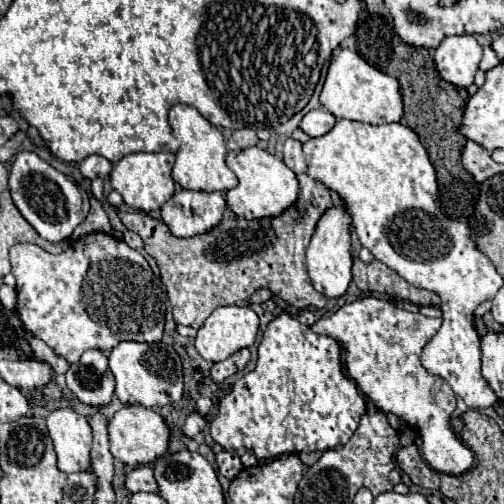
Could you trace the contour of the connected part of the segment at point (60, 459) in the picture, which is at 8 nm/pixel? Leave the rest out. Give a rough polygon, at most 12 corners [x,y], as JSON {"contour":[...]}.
{"contour":[[71,407],[47,417],[57,467],[87,471],[93,437]]}

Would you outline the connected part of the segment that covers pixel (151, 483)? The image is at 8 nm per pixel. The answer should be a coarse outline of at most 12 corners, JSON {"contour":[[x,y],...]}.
{"contour":[[141,465],[125,477],[131,493],[157,491],[153,467]]}

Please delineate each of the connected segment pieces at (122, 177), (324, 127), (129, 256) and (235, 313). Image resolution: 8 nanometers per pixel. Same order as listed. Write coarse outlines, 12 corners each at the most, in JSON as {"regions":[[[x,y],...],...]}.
{"regions":[[[131,153],[111,187],[139,211],[175,193],[175,153]],[[327,109],[309,111],[301,129],[321,137],[333,129],[335,119]],[[107,233],[11,247],[23,327],[69,363],[161,341],[163,287]],[[217,307],[197,331],[195,349],[223,361],[255,343],[249,307]]]}

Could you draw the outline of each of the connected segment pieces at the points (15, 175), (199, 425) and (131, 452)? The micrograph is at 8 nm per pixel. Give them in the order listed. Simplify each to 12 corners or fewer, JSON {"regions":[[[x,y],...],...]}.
{"regions":[[[33,151],[17,155],[9,191],[43,239],[85,219],[71,177]],[[191,413],[183,423],[183,435],[195,437],[205,427],[205,417]],[[125,405],[109,421],[111,455],[135,467],[167,451],[153,409]]]}

